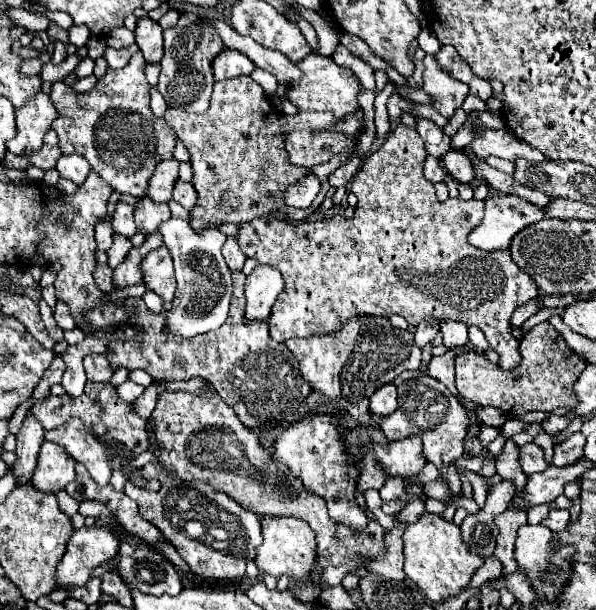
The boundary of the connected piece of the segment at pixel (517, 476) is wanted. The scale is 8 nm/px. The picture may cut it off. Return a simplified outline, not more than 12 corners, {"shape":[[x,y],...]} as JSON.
{"shape":[[509,438],[497,454],[497,474],[513,480],[513,502],[521,504],[527,476],[519,464],[519,448]]}

